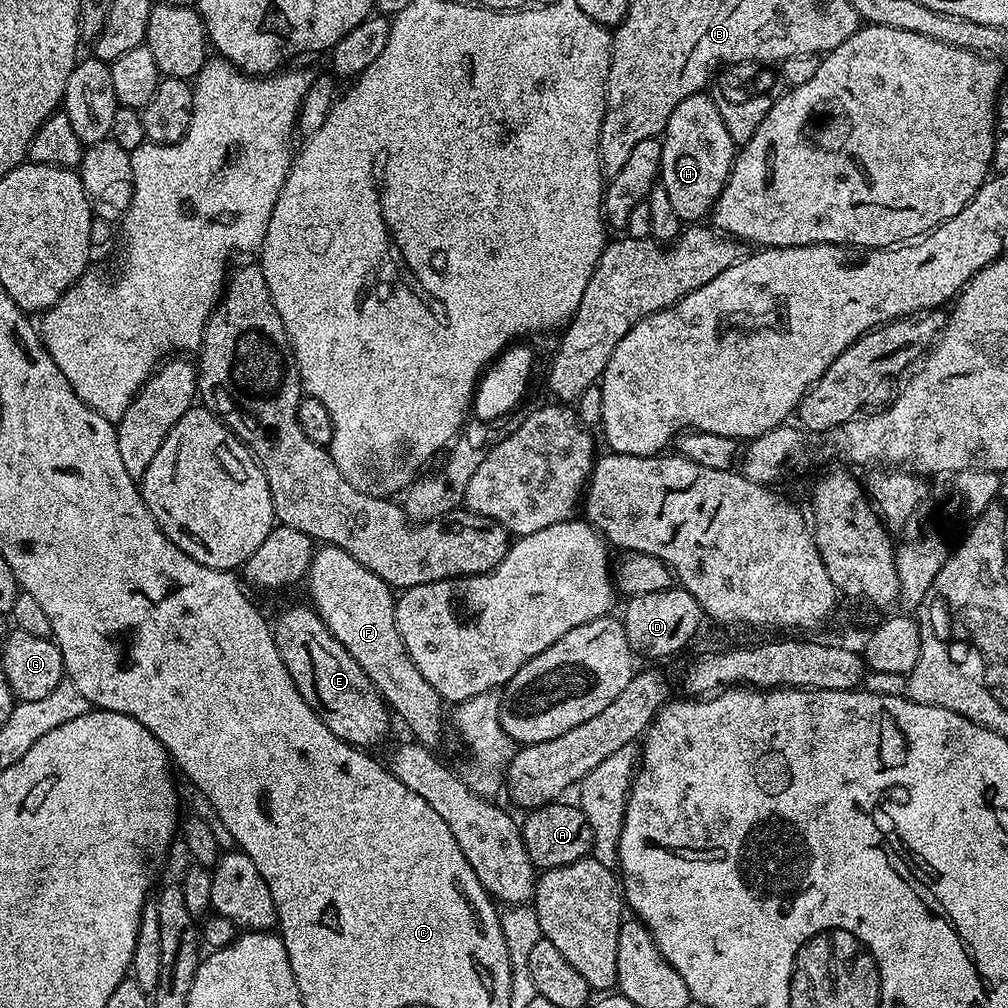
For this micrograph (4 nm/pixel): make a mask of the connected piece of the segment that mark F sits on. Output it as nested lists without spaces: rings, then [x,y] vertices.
[[[325,544],[313,551],[307,584],[311,607],[315,608],[322,622],[326,622],[330,634],[350,650],[350,658],[354,658],[370,682],[374,682],[385,705],[404,719],[405,726],[416,735],[413,737],[419,743],[436,746],[444,732],[444,724],[446,728],[446,704],[434,686],[422,678],[404,648],[402,634],[398,634],[397,597],[393,589],[378,578],[378,574],[366,570],[362,562],[346,554],[346,550],[333,544]]]

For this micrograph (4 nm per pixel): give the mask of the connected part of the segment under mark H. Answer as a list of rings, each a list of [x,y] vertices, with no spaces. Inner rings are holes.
[[[697,94],[678,102],[674,114],[666,122],[662,133],[662,162],[659,183],[670,194],[674,213],[682,222],[700,222],[716,206],[716,199],[732,173],[738,145],[730,138],[718,106],[714,106],[711,95]]]

